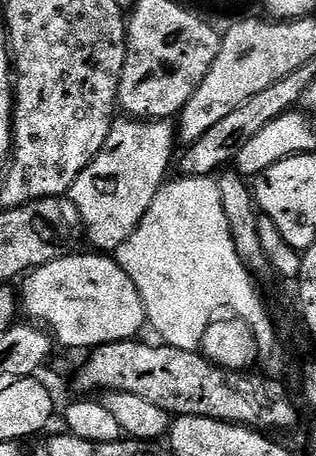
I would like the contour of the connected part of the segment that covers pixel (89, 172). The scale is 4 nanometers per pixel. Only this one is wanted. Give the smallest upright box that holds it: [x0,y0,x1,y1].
[70,117,178,253]

